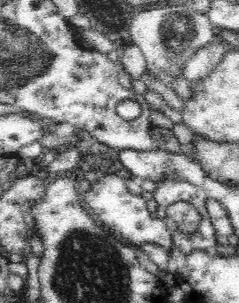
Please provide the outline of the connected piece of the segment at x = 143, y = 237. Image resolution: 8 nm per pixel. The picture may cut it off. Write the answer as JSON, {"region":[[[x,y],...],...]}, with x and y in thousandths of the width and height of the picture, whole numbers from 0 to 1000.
{"region":[[[418,574],[414,591],[381,607],[381,624],[339,644],[339,663],[414,710],[414,723],[444,743],[452,762],[477,769],[502,789],[544,809],[632,809],[657,802],[707,828],[720,795],[720,762],[699,752],[690,733],[665,719],[632,716],[615,693],[607,657],[582,644],[556,644],[527,614],[523,587],[490,574]]]}

